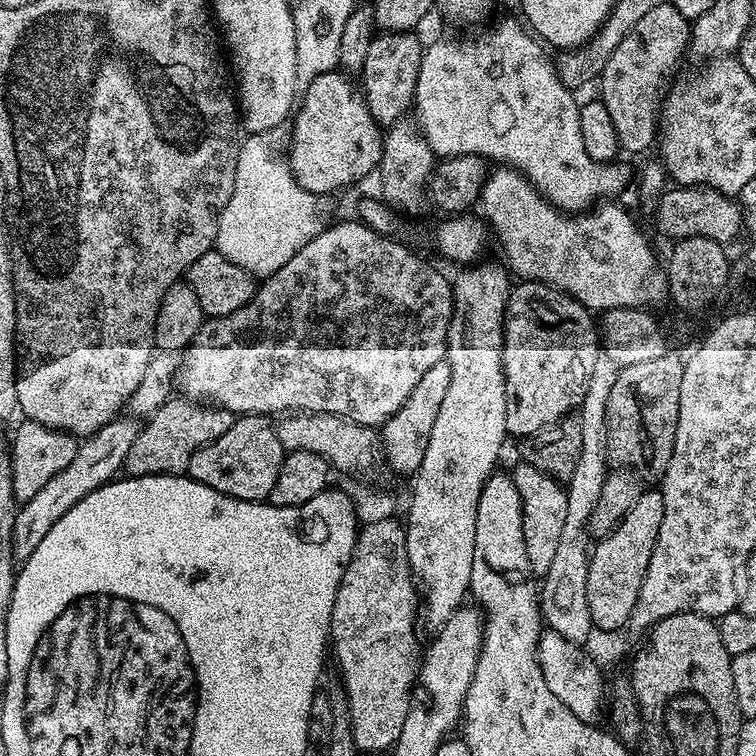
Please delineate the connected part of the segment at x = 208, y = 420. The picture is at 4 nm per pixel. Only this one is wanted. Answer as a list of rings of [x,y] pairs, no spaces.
[[[170,398],[153,416],[143,421],[130,454],[126,454],[123,471],[128,476],[179,476],[187,473],[190,458],[202,446],[222,438],[230,426],[234,426],[237,413],[217,408],[215,404],[205,404],[187,398]]]

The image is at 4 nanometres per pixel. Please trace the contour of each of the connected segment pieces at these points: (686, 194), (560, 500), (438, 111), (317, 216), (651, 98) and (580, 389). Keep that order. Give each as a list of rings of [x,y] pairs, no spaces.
[[[672,186],[667,189],[655,201],[656,213],[652,220],[656,223],[656,228],[664,236],[669,236],[669,241],[675,242],[685,240],[691,236],[705,236],[714,242],[728,246],[739,232],[744,228],[744,210],[739,203],[731,196],[723,196],[718,190],[713,188],[702,188],[699,186]]]
[[[520,462],[510,472],[514,486],[522,498],[522,534],[526,542],[526,558],[537,578],[548,575],[550,561],[558,551],[558,542],[562,535],[562,526],[566,523],[566,488],[561,481],[534,470],[534,466]]]
[[[504,20],[494,25],[492,32],[480,32],[465,40],[429,43],[420,57],[414,119],[437,157],[479,156],[488,162],[496,160],[492,162],[523,172],[557,210],[569,214],[589,211],[605,198],[616,198],[628,184],[628,172],[620,162],[600,164],[586,154],[582,130],[578,130],[580,104],[572,97],[573,89],[564,85],[557,67],[548,62],[541,41],[520,24]]]
[[[283,127],[271,128],[269,132],[258,132],[247,137],[240,145],[238,166],[234,178],[234,194],[220,215],[215,251],[222,253],[227,260],[242,266],[254,278],[273,276],[306,242],[310,242],[319,232],[324,231],[326,221],[320,213],[321,201],[313,192],[307,192],[292,176],[287,159],[282,158],[286,148],[286,132]]]
[[[666,2],[662,6],[654,6],[650,14],[642,17],[634,30],[618,42],[614,54],[610,54],[610,62],[606,62],[598,77],[598,98],[614,121],[614,131],[625,153],[644,152],[651,144],[653,147],[657,143],[662,93],[665,91],[664,76],[675,74],[684,51],[686,54],[689,48],[690,22],[678,14],[671,2]]]
[[[536,280],[517,285],[509,291],[504,311],[502,358],[506,378],[506,430],[509,437],[523,438],[579,409],[586,390],[590,390],[594,366],[602,358],[602,344],[593,313],[573,296]]]

